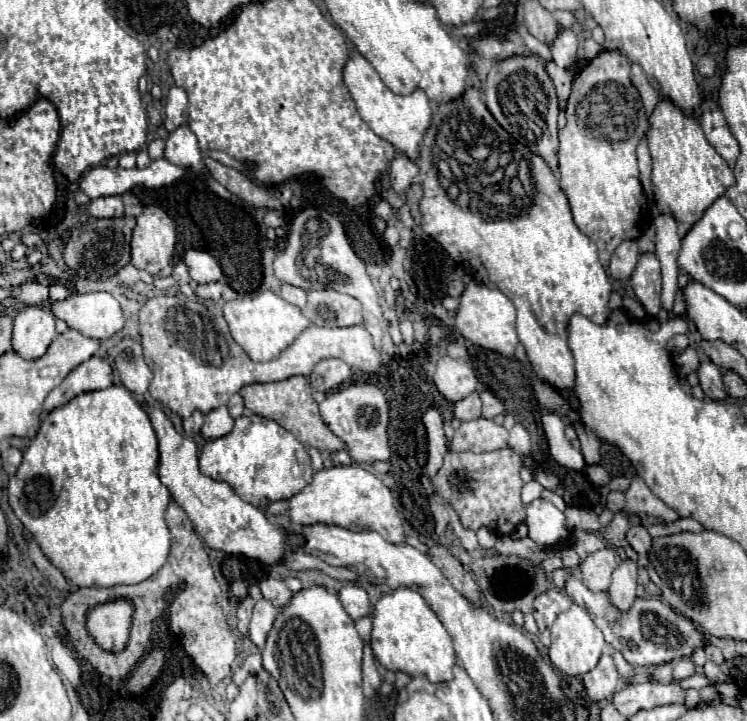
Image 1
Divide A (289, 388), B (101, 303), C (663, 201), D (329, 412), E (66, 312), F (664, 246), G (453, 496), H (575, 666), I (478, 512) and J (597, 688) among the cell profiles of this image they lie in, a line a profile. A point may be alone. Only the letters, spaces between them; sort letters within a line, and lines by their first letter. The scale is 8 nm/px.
A
B E
C
D
F
G I
H
J

